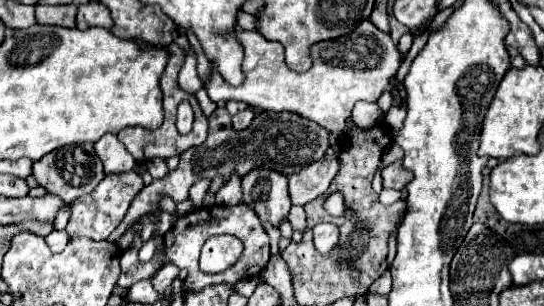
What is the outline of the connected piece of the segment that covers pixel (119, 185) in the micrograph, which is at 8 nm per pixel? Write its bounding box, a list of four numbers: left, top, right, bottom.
[66,172,142,240]

